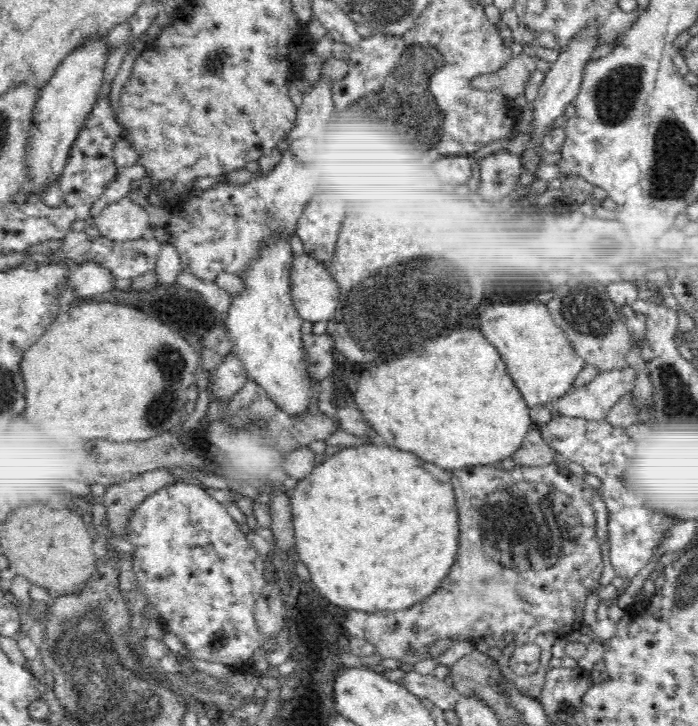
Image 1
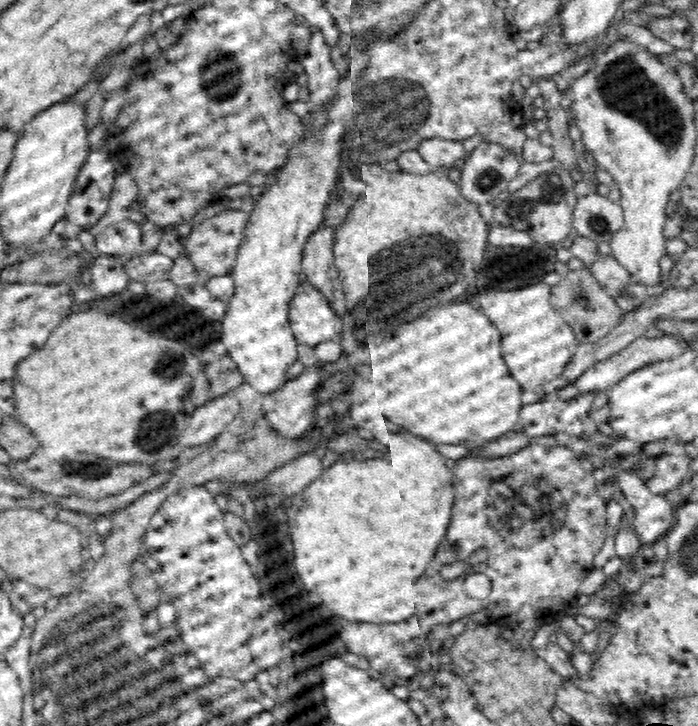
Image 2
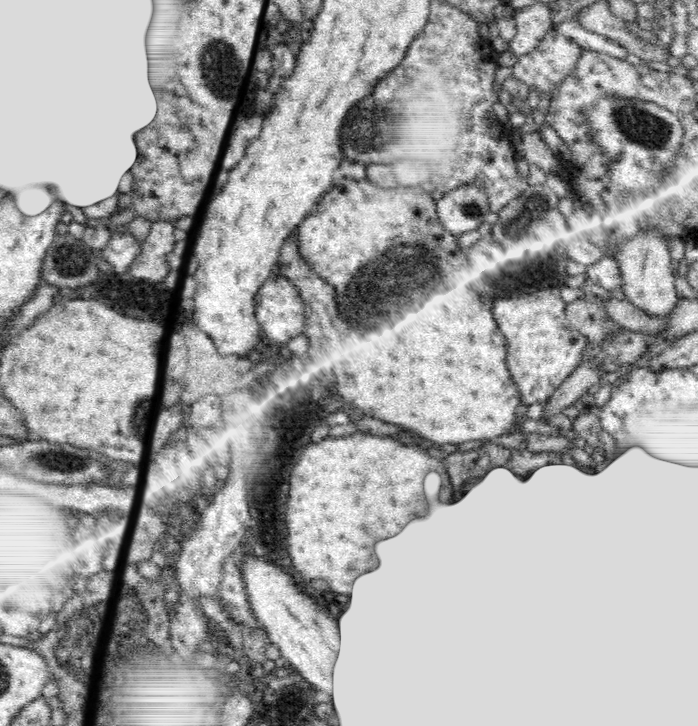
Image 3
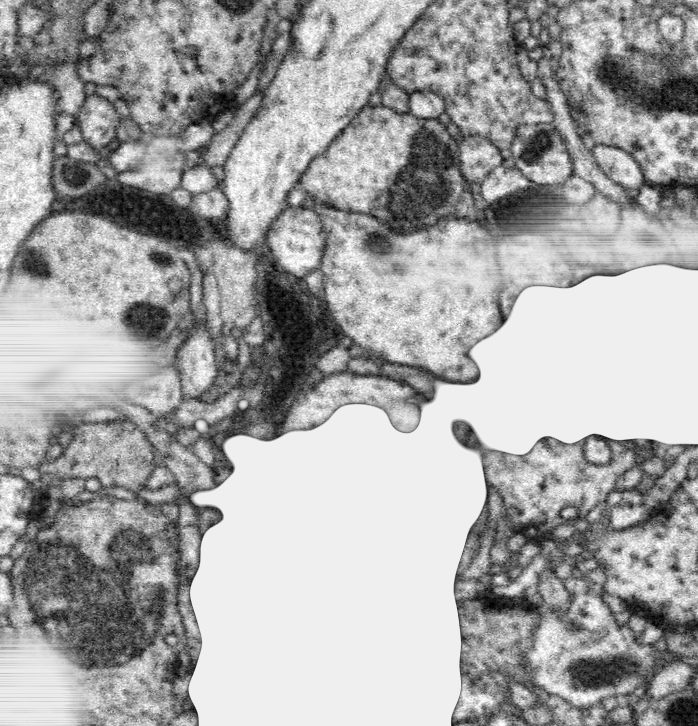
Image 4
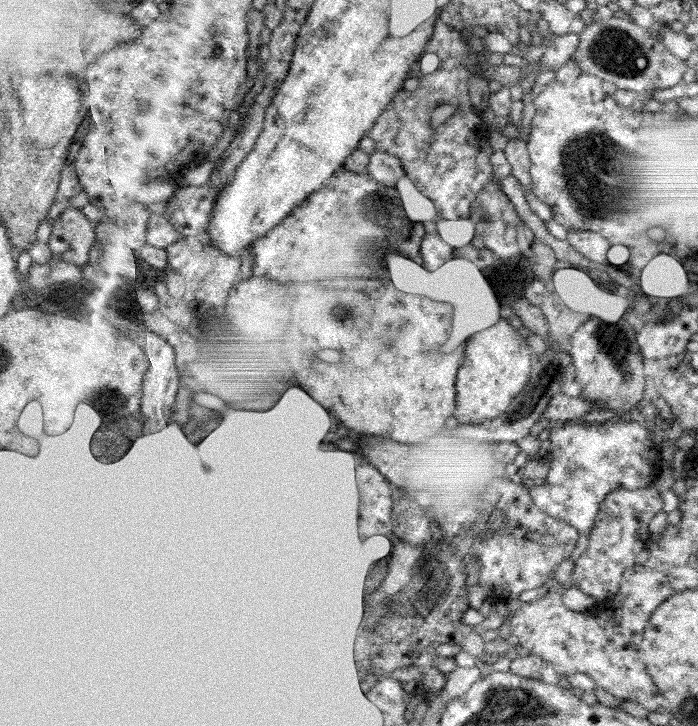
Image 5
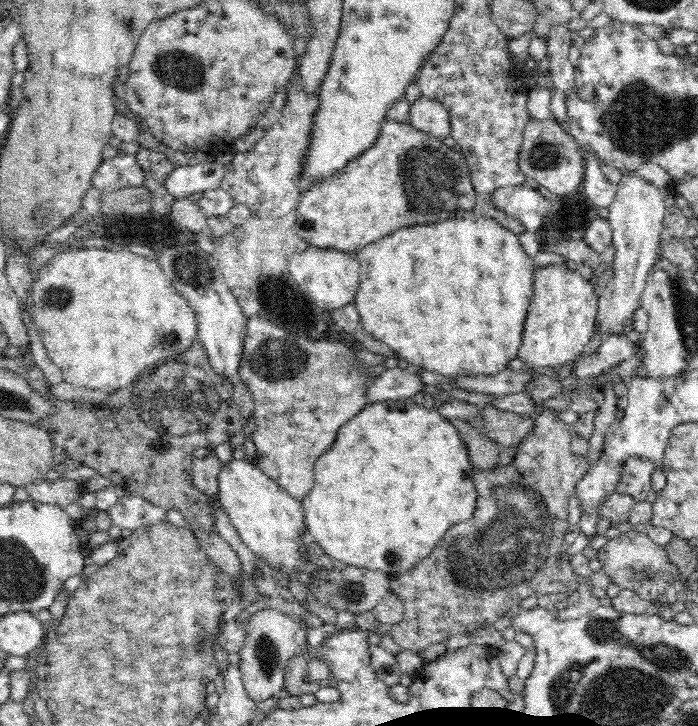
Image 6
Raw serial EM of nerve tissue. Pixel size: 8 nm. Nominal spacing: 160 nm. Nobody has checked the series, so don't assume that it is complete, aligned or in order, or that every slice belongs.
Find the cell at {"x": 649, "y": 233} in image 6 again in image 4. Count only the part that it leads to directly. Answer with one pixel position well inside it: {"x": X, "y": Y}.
{"x": 601, "y": 216}

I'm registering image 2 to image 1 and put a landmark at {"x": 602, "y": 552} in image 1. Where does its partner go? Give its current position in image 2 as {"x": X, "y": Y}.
{"x": 600, "y": 537}

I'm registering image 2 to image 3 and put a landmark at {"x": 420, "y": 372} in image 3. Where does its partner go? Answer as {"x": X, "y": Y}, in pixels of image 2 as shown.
{"x": 417, "y": 364}

